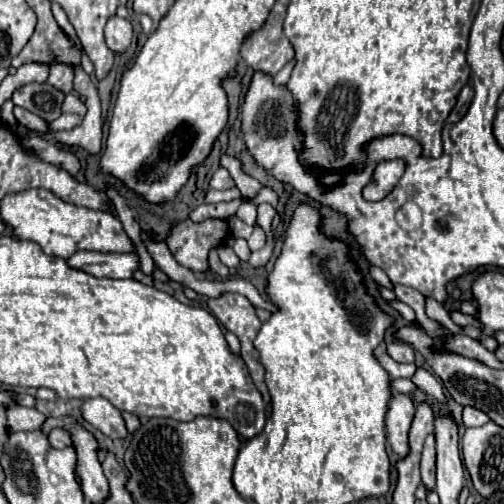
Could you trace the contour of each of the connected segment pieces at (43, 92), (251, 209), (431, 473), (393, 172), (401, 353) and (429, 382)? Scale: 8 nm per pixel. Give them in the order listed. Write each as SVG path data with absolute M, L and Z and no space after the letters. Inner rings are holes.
M25 84L13 92L13 104L27 108L29 112L45 118L45 120L55 120L61 114L61 102L63 102L63 92L53 88L51 84Z
M243 202L243 204L239 206L239 210L237 210L237 216L239 216L239 218L245 222L245 224L255 224L257 210L255 210L255 206L253 206L253 204Z
M429 434L425 438L423 456L421 456L421 480L427 490L435 488L435 436Z
M385 160L379 162L373 170L373 180L363 188L363 198L377 202L383 200L389 192L393 192L397 180L405 172L405 160Z
M391 342L387 344L387 354L397 360L397 362L413 362L415 360L415 352L409 344L405 342Z
M419 368L411 380L413 380L421 390L425 390L429 396L433 396L437 402L443 402L443 404L447 402L447 396L445 396L443 388L439 388L439 382L435 380L435 376L433 376L431 372Z

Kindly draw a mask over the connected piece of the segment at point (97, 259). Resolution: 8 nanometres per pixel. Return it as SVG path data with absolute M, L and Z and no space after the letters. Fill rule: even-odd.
M77 252L67 264L97 278L133 278L133 272L141 268L137 252L129 254L101 254L101 252Z

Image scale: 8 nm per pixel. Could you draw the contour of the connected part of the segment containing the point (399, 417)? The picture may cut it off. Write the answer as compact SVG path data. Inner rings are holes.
M393 394L387 416L385 416L385 428L387 428L387 440L391 448L405 458L409 454L409 428L415 416L415 406L409 396L405 394Z

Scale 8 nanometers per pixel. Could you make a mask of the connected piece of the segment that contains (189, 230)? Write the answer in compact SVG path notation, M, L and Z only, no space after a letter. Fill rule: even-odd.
M185 220L173 228L171 236L167 238L167 246L181 266L193 272L205 272L209 270L209 250L219 246L227 234L229 228L225 220L205 220L201 224Z

